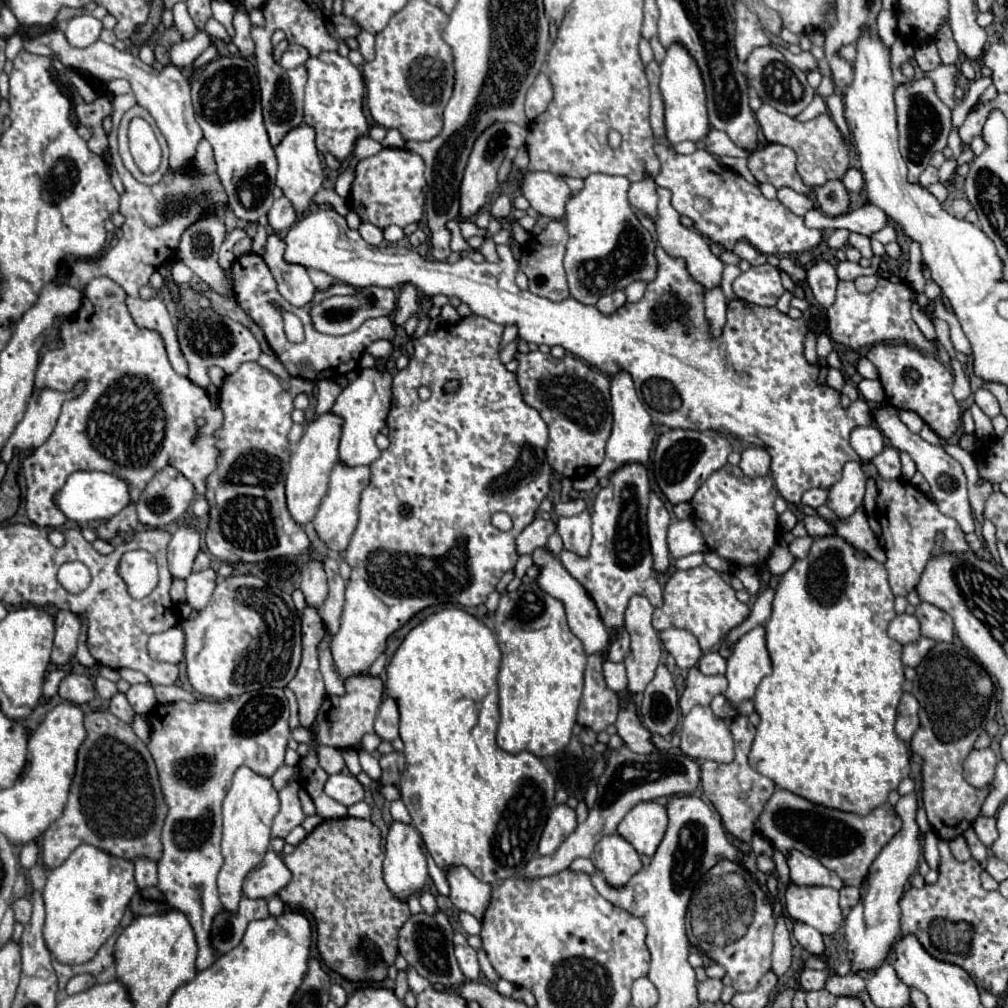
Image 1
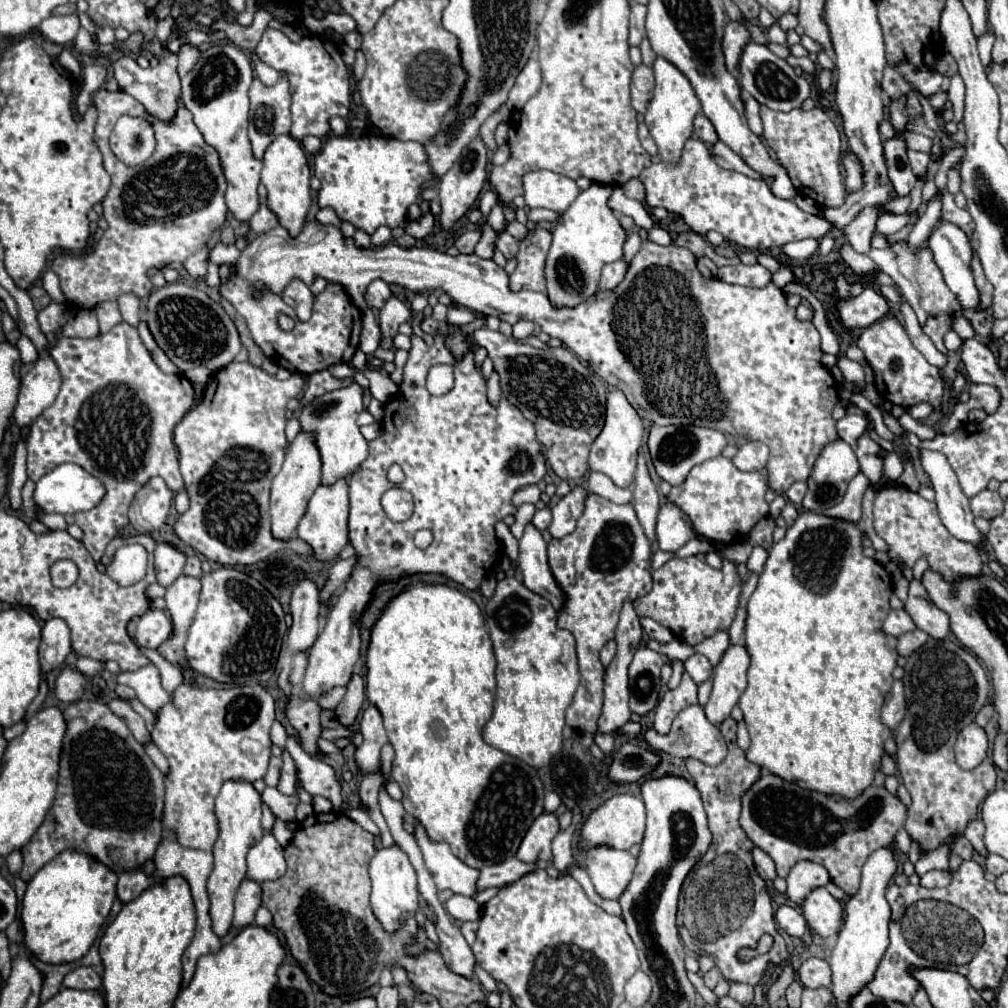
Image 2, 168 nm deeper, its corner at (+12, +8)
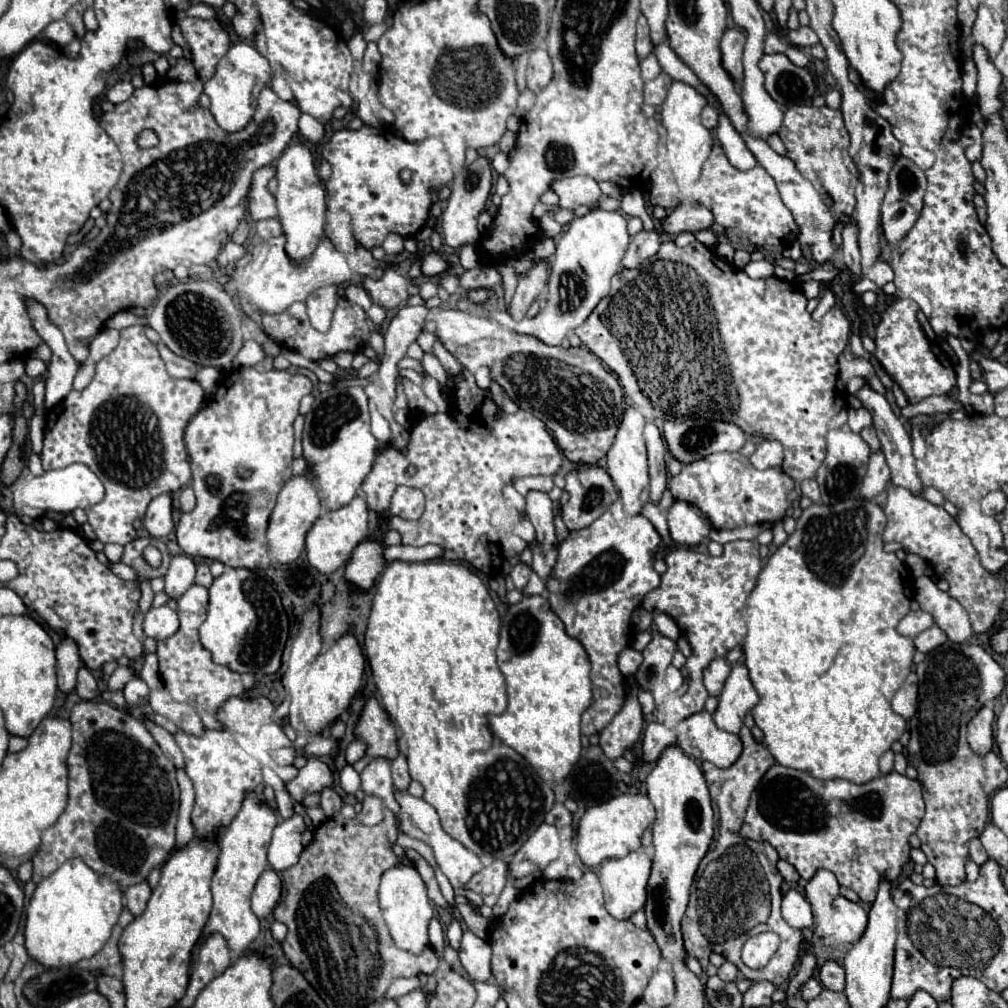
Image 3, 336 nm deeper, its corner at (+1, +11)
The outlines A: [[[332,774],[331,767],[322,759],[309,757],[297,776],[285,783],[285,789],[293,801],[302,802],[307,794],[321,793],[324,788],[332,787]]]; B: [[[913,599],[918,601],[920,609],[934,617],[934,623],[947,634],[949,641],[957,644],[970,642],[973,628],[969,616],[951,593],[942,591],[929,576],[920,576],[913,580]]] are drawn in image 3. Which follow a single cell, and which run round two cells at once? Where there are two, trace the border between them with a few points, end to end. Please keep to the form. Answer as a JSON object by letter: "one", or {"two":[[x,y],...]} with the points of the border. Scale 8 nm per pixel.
{"A":"one","B":"one"}

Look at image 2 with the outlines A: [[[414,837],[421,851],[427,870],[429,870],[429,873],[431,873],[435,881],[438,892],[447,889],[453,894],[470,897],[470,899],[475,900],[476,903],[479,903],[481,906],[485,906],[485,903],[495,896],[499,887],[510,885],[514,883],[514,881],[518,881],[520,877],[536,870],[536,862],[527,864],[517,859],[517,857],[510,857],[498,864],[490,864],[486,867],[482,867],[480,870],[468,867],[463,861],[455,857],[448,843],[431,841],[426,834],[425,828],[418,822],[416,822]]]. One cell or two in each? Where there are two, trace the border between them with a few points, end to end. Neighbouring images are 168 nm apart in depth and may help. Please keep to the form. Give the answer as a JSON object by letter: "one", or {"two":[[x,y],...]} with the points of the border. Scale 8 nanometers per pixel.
{"A":{"two":[[480,870],[477,885],[482,889],[488,887],[497,888]]}}

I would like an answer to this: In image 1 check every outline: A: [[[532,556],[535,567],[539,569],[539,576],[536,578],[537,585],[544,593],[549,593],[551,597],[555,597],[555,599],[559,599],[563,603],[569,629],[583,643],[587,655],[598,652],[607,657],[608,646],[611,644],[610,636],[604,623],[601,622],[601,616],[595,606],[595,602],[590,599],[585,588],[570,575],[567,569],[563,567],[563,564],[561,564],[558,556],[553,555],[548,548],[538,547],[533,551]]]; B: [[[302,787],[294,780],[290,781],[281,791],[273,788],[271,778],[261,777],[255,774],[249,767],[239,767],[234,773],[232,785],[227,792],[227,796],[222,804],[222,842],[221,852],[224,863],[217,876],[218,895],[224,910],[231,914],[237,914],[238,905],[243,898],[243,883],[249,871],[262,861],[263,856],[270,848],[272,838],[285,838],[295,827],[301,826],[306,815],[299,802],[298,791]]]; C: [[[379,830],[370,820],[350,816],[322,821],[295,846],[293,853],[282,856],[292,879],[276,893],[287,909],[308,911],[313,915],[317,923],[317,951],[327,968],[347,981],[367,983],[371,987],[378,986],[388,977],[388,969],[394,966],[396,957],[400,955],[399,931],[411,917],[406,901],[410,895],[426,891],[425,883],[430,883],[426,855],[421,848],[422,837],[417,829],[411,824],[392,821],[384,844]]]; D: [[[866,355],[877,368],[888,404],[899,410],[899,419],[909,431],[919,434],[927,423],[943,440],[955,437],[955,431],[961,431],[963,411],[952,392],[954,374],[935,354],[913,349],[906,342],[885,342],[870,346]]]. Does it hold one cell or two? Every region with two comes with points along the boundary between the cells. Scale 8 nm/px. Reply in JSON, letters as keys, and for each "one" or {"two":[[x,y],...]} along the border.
{"A":"one","B":{"two":[[278,792],[279,808],[272,818],[270,826],[272,837]]},"C":{"two":[[383,844],[382,879],[390,892],[398,900],[405,902]]},"D":{"two":[[899,411],[901,409],[912,410],[924,423]]}}

